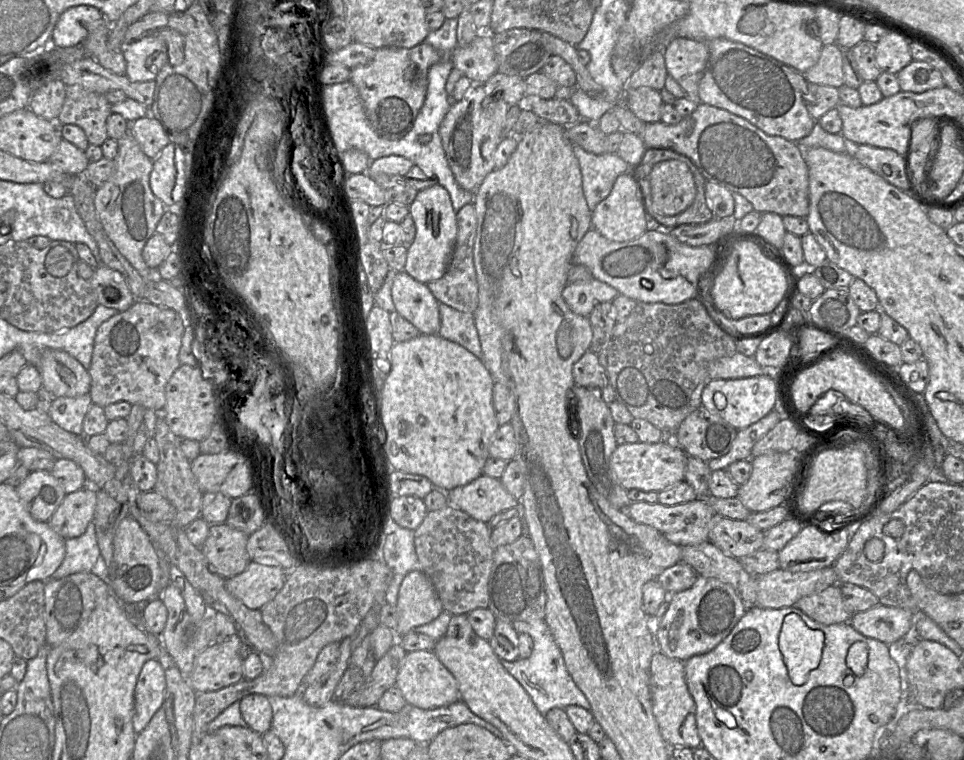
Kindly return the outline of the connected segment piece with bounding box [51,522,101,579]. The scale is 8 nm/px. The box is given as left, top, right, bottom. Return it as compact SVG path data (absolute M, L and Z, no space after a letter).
M90 522L82 535L66 539L65 549L65 557L52 574L51 579L60 579L70 574L95 570L101 554L94 523Z

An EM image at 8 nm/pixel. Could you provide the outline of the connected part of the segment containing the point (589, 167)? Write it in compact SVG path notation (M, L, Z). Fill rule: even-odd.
M579 145L573 146L573 152L579 162L582 189L592 212L611 192L615 180L631 167L617 153L595 155Z

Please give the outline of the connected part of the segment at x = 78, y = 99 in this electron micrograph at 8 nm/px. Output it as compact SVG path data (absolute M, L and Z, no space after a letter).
M79 85L66 86L66 98L55 123L79 126L90 144L101 146L108 138L106 122L112 105L105 94L86 91Z

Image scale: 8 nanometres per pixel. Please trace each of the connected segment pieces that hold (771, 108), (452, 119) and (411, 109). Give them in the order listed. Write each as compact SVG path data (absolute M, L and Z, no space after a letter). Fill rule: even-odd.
M725 38L706 41L709 58L699 82L698 102L741 116L768 135L798 142L817 122L805 105L808 81L803 73L744 44Z
M474 84L460 101L454 101L452 94L451 107L441 122L439 133L449 166L455 180L463 189L475 193L485 177L495 169L493 155L497 146L505 138L503 129L509 108L510 105L502 98L487 95L482 84Z
M423 42L409 49L376 49L370 63L351 69L348 81L357 88L366 116L379 136L399 140L409 133L426 98L428 72L441 59L436 49Z

